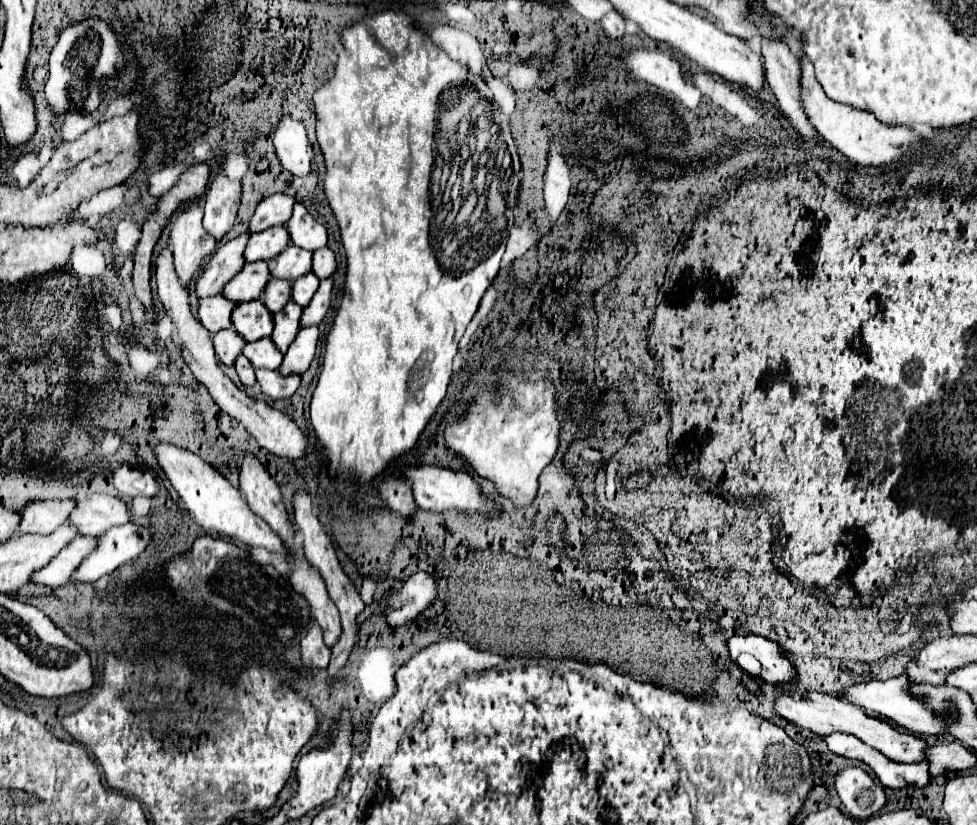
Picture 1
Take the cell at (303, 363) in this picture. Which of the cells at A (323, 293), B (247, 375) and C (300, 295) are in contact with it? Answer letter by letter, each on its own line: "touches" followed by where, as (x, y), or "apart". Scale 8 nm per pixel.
A: touches (308, 327)
B: apart
C: apart

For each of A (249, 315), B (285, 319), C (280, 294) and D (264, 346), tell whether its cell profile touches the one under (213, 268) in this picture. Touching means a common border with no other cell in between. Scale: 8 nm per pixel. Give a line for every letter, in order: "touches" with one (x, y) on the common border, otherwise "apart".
A: apart
B: apart
C: apart
D: apart

